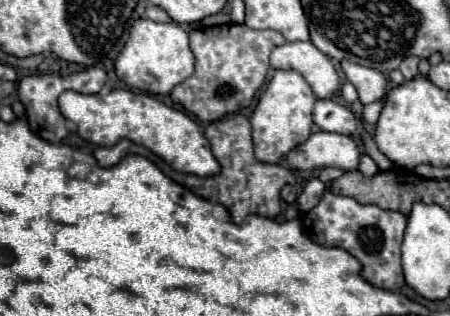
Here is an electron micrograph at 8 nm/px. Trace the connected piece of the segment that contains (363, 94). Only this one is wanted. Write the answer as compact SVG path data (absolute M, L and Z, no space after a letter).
M342 61L342 69L344 69L348 81L356 87L356 91L360 95L360 101L364 105L382 101L386 97L388 79L380 71L364 67L364 65L350 63L350 61Z

